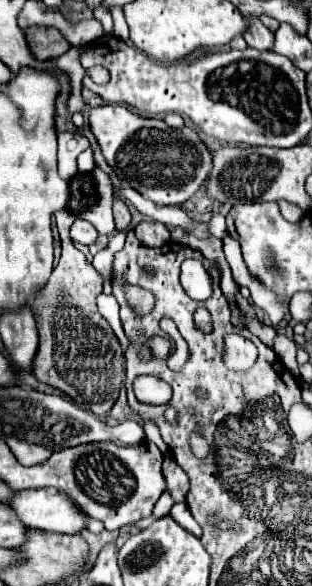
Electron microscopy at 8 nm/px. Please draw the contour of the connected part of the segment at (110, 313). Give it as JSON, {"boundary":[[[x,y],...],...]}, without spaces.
{"boundary":[[[99,295],[97,297],[97,305],[99,305],[99,313],[113,325],[113,331],[121,343],[123,349],[127,349],[131,345],[131,341],[127,339],[127,335],[123,333],[123,327],[121,327],[121,321],[119,321],[119,303],[115,301],[113,295]]]}

